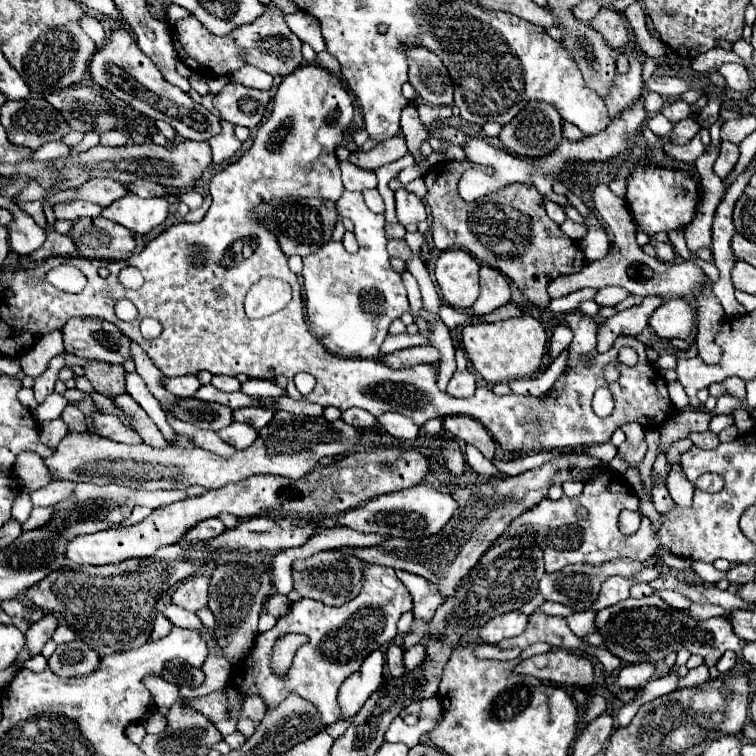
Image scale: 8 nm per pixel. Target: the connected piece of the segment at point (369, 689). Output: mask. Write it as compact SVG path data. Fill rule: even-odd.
M373 651L361 665L359 671L349 675L337 695L337 703L341 707L341 719L351 719L363 703L377 691L383 683L383 653Z

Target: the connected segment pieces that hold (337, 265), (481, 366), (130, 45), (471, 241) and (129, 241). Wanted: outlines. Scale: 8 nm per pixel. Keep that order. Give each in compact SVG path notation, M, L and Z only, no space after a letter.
M345 191L335 203L337 209L367 209L367 213L349 213L355 225L361 225L361 241L357 253L347 253L341 243L325 243L315 253L303 257L303 287L307 321L315 337L327 351L341 357L379 359L381 341L387 337L387 329L393 319L409 311L405 285L401 275L389 265L389 253L385 249L385 217L373 213L359 191Z
M529 313L521 317L497 321L497 323L467 325L461 331L461 339L463 339L463 347L475 371L491 385L501 383L501 381L507 383L511 379L535 377L543 369L547 335L541 323L535 317L531 317Z
M125 27L111 29L107 43L97 47L95 55L89 61L87 71L101 89L109 91L123 103L129 103L133 109L145 113L147 117L169 123L183 139L209 141L213 135L217 135L221 131L219 119L213 113L209 113L201 103L195 103L179 87L173 87L171 83L165 81L161 71L137 47L135 39L131 37L131 33Z
M443 161L425 173L427 183L427 203L431 207L431 233L437 249L461 247L471 253L481 263L499 269L507 275L519 291L541 311L547 309L549 295L547 283L557 275L577 273L585 265L585 255L581 247L569 239L555 221L549 219L543 207L543 195L533 185L511 183L507 189L489 193L473 203L459 197L457 183L465 169L477 169L475 163L463 161Z
M105 217L79 219L71 231L73 241L83 257L121 261L137 245L135 235Z

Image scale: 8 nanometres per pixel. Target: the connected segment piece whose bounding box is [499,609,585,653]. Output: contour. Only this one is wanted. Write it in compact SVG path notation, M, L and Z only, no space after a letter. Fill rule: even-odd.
M533 611L529 615L529 623L527 629L513 637L513 639L503 639L499 643L499 647L507 649L507 647L529 647L537 641L545 641L555 649L569 649L569 651L581 651L585 653L585 645L583 639L579 639L569 627L565 617L553 617L553 615L545 615L543 611Z

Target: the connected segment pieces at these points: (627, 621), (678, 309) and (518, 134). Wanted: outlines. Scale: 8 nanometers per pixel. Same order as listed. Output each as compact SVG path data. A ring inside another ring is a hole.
M657 595L641 599L629 597L625 601L597 611L597 629L609 651L615 653L623 663L657 663L665 659L667 653L671 653L671 647L685 645L691 653L701 655L705 665L713 667L727 649L741 651L741 645L745 645L743 639L733 635L727 617L695 621L687 613L673 611L671 607L667 607L667 603L663 603Z
M669 299L653 311L649 327L661 339L687 339L695 329L693 307L683 299Z
M529 101L499 135L507 151L525 157L549 155L561 139L561 117L557 109L545 101Z

